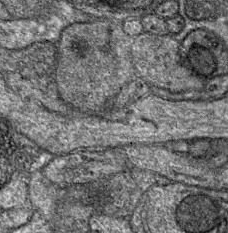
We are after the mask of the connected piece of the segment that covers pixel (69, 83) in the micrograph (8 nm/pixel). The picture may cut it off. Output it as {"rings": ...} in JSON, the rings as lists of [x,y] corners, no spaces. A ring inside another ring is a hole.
{"rings":[[[96,19],[92,22],[87,23],[72,23],[68,26],[66,26],[61,34],[60,38],[56,44],[57,46],[57,61],[56,61],[56,71],[55,71],[55,78],[56,78],[56,84],[59,92],[60,98],[67,103],[68,105],[72,106],[73,108],[84,112],[84,113],[99,113],[104,112],[109,109],[109,104],[111,102],[111,99],[115,97],[122,86],[128,82],[130,82],[132,79],[134,79],[136,76],[134,65],[131,58],[131,40],[133,37],[130,37],[127,35],[123,28],[122,28],[122,22],[116,21],[116,20],[110,20],[110,19]]]}

